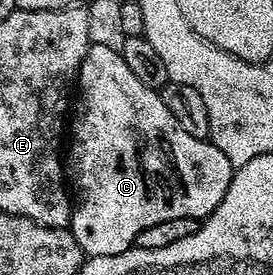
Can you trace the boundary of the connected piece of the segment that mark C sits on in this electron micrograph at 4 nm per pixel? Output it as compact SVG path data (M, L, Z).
M107 45L90 46L87 57L83 57L83 65L77 73L75 83L78 88L81 86L81 112L78 113L77 120L74 123L72 120L71 123L71 135L73 131L71 179L72 182L73 179L77 182L77 195L75 191L75 206L71 211L68 230L73 232L75 241L81 246L81 250L86 256L124 256L136 244L139 233L143 233L143 229L151 229L151 225L159 225L159 221L175 221L175 217L191 217L201 221L220 205L233 180L235 169L231 165L231 161L227 161L223 149L219 149L209 139L191 137L191 133L187 133L187 129L183 129L183 125L179 125L179 121L175 121L175 113L171 113L171 109L167 109L167 105L163 105L160 90L143 85L143 81L139 81L139 77L135 77L135 73L131 73L131 68L127 66L127 61L123 61L120 51L107 49Z

